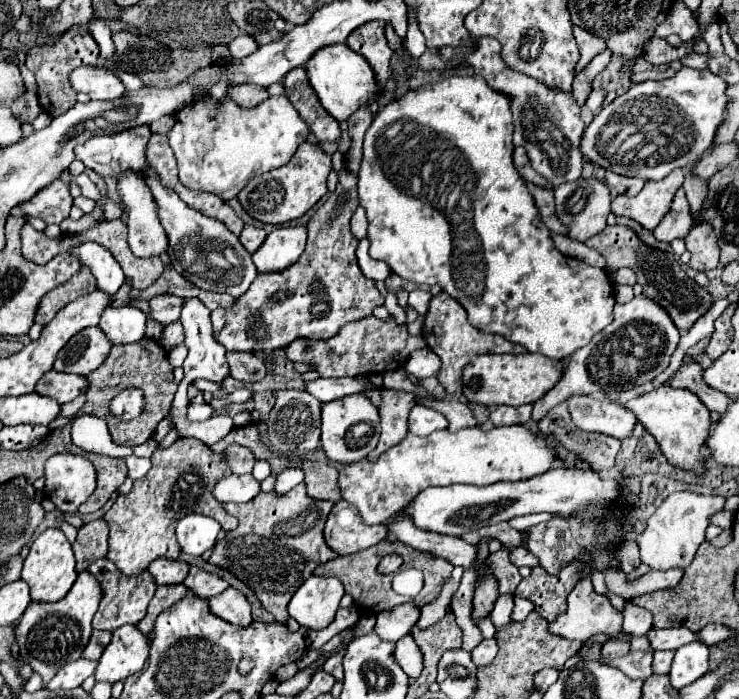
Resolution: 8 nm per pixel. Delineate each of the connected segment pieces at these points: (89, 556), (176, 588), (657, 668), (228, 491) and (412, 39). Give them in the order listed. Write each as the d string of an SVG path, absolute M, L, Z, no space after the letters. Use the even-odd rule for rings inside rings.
M95 519L91 523L85 523L79 529L77 541L73 545L75 559L77 559L77 571L87 569L89 563L99 557L105 557L107 533L109 533L109 525L105 525L105 519Z
M181 583L181 585L159 585L157 587L157 591L155 591L155 597L151 599L151 603L149 603L149 609L147 609L147 615L145 615L145 619L137 625L145 635L149 635L151 633L151 629L153 629L153 623L155 623L155 619L157 619L157 615L161 613L161 611L165 611L167 607L171 607L173 603L177 603L179 599L183 599L187 593L185 593L185 585Z
M653 651L653 673L665 675L671 669L673 651Z
M249 473L243 477L237 475L229 475L225 479L219 481L219 485L215 487L215 497L223 503L233 501L233 503L245 503L251 501L253 497L257 497L261 493L261 483Z
M409 9L409 31L405 37L405 45L411 51L411 55L415 55L415 57L419 57L427 49L425 37L423 37L419 23L417 23L417 9Z

